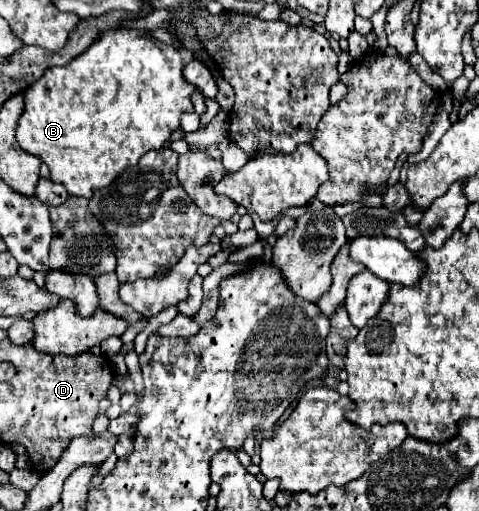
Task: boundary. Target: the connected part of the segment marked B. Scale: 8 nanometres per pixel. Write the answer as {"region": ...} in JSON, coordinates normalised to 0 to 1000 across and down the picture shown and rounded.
{"region":[[[223,59],[219,67],[211,67],[203,74],[203,82],[194,82],[173,106],[165,106],[152,121],[136,125],[136,129],[115,129],[115,133],[98,133],[94,145],[69,160],[56,176],[52,176],[52,211],[48,211],[48,223],[40,231],[40,243],[35,243],[35,278],[40,286],[48,286],[56,297],[73,301],[77,309],[86,309],[102,333],[106,333],[106,352],[111,356],[123,356],[140,368],[144,380],[152,384],[173,384],[173,387],[190,387],[194,384],[194,372],[203,368],[219,368],[228,364],[228,356],[236,356],[236,348],[244,348],[244,341],[253,341],[253,333],[261,329],[273,329],[290,317],[290,309],[311,297],[311,294],[332,294],[336,286],[344,286],[353,262],[361,254],[374,250],[374,231],[382,219],[399,219],[403,215],[403,204],[399,204],[399,180],[407,176],[407,168],[390,164],[382,157],[382,117],[378,117],[378,106],[353,90],[353,86],[340,86],[340,82],[328,82],[315,67],[299,63],[299,59]]]}

